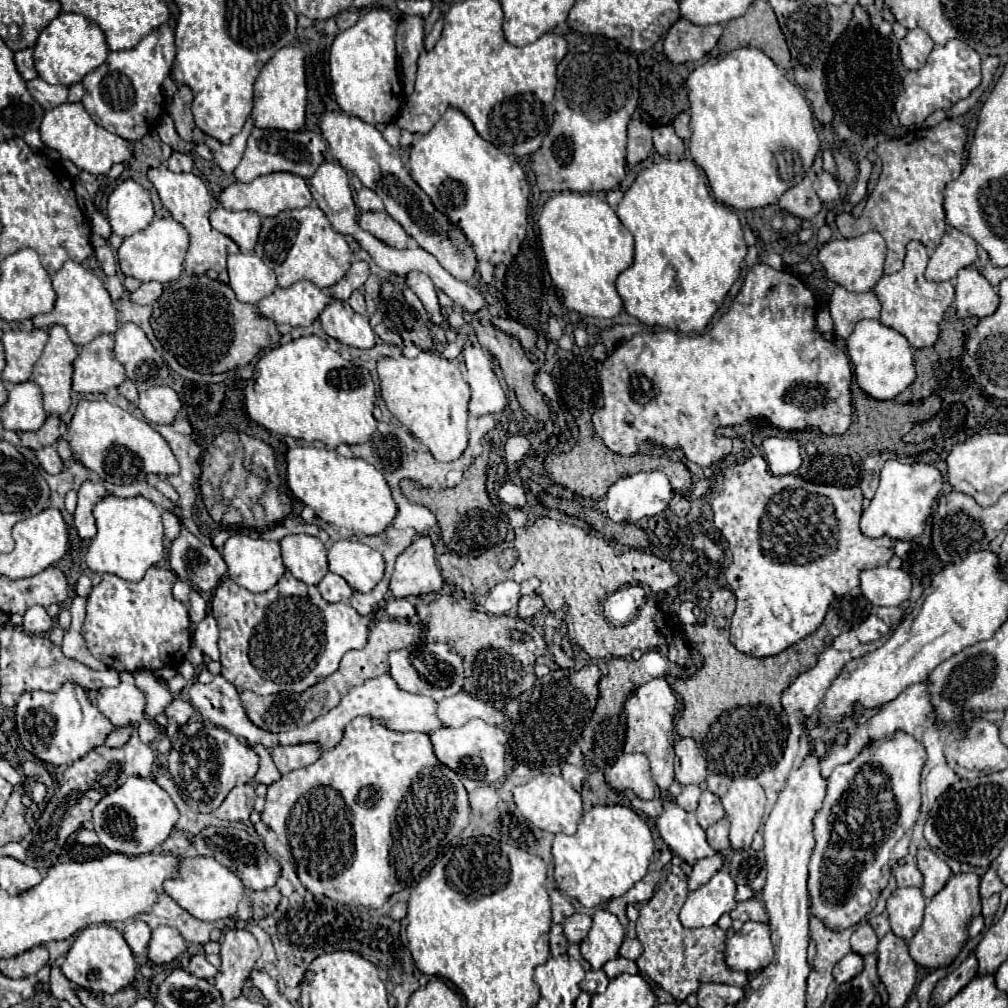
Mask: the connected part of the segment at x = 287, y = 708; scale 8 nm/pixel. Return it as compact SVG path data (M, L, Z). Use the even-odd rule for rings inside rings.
M400 619L378 621L370 629L366 647L360 649L360 651L348 651L342 657L340 667L332 675L328 675L326 679L322 679L320 683L316 683L314 687L302 691L298 697L296 697L296 693L292 693L292 695L268 695L268 697L262 697L262 695L256 695L252 691L242 691L240 693L242 707L244 707L246 715L248 715L248 719L256 727L260 727L264 731L280 733L280 731L290 731L294 727L302 727L302 725L314 721L318 715L324 715L326 711L334 709L340 703L342 695L346 695L346 691L350 687L362 685L366 679L372 679L372 677L388 673L388 653L412 645L414 641L420 639L420 635L422 635L422 629L418 625L408 623L408 621L400 621Z

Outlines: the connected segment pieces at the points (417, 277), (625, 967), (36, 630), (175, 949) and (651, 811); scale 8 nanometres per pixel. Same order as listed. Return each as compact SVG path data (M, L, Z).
M412 271L406 275L406 285L420 297L420 301L424 303L426 311L430 313L432 317L432 323L434 325L444 325L446 323L446 317L438 305L438 297L436 297L436 287L432 283L432 279L426 275L426 273L420 273L420 271Z
M616 957L616 959L608 961L608 963L602 967L602 971L608 975L608 979L614 979L616 975L622 975L622 973L632 973L632 975L640 973L634 961L630 961L630 959L622 959L622 957Z
M30 607L24 615L24 631L34 635L46 635L52 629L52 619L44 607Z
M156 927L152 931L152 939L148 943L148 959L156 965L174 961L180 953L186 951L186 943L178 929L174 927Z
M624 791L624 795L628 797L628 801L630 801L632 809L642 811L642 813L646 813L648 817L658 817L658 815L662 815L662 811L664 811L664 801L662 801L662 799L642 801L642 799L638 799L632 791Z

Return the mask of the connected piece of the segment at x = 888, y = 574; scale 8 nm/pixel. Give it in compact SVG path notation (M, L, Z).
M876 567L860 575L862 595L876 607L896 607L910 597L912 579L902 569Z

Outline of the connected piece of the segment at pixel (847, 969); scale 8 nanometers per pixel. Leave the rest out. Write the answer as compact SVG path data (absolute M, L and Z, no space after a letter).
M850 953L846 957L842 957L836 967L834 967L834 981L836 983L846 983L850 979L854 979L860 971L864 969L864 959L858 953Z

